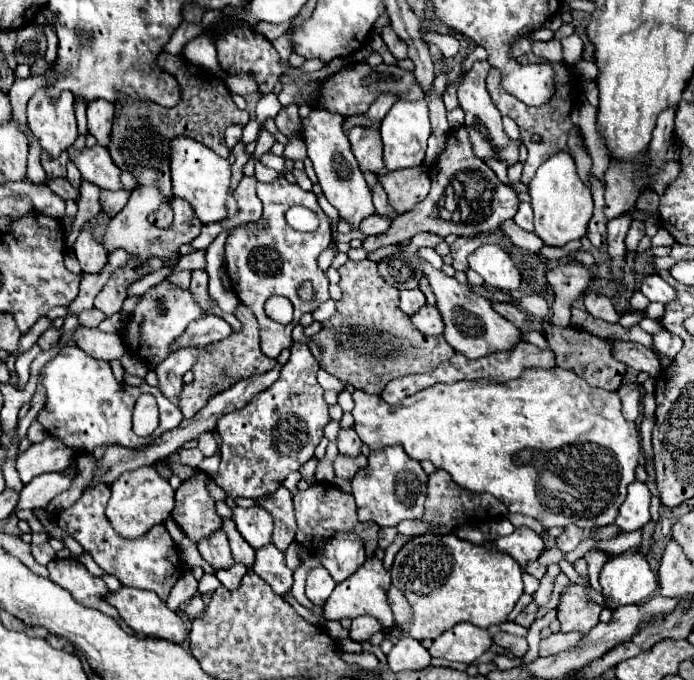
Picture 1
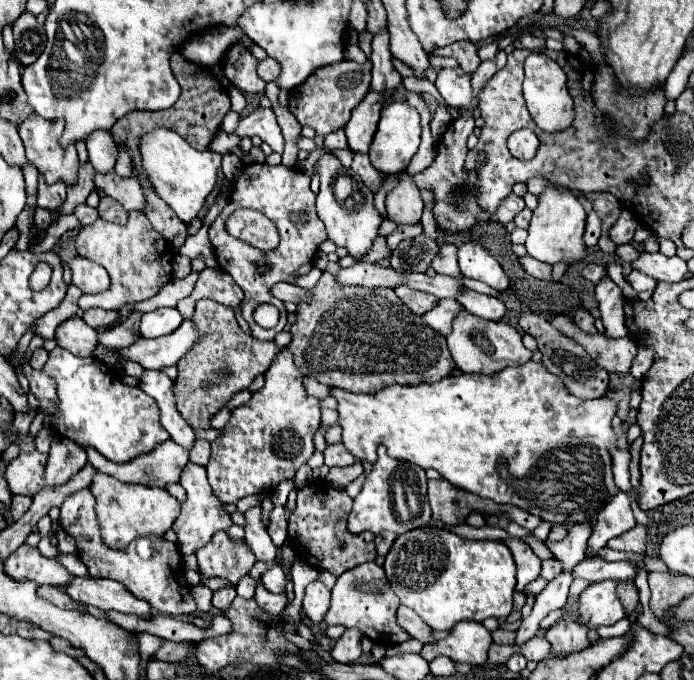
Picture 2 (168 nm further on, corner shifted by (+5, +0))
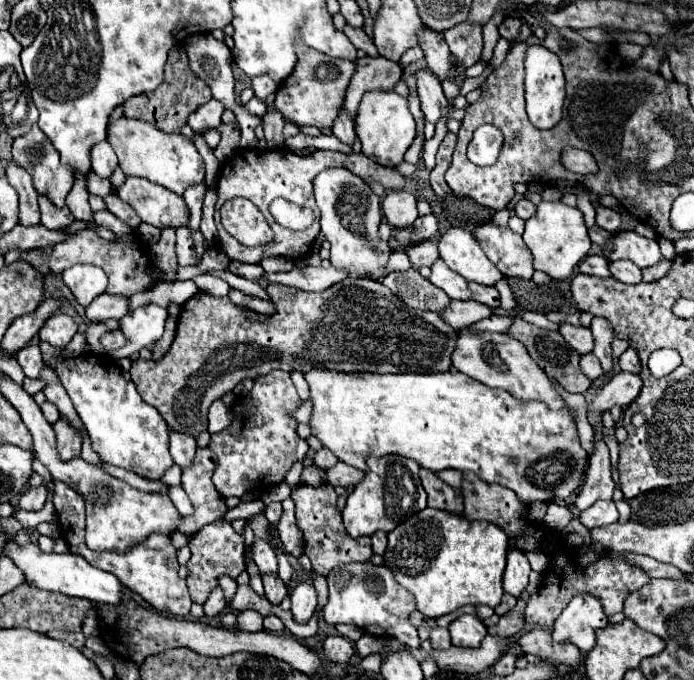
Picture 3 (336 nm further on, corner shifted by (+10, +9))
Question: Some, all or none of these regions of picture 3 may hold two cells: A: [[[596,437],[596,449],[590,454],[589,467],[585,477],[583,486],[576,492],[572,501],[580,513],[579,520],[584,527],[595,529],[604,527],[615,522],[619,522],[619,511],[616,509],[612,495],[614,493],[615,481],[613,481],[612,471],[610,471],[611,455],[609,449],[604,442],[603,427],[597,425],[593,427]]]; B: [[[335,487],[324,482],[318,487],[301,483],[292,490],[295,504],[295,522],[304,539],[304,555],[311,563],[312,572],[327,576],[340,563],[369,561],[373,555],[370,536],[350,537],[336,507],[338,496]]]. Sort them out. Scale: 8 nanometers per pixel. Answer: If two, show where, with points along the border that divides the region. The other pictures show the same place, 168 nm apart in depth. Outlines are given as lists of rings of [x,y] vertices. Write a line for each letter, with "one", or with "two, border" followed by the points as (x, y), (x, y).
A: two, border (611, 500), (599, 499), (580, 514)
B: one

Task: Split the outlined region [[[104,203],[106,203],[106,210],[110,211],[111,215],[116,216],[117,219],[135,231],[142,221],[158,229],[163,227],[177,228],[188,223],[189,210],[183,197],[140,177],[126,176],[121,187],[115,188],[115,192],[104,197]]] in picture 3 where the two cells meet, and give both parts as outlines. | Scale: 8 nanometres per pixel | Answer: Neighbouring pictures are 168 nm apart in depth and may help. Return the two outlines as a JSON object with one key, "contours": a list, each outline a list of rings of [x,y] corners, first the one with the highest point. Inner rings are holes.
{"contours":[[[[126,176],[115,194],[132,207],[140,220],[158,229],[187,225],[189,210],[184,198],[140,177]]],[[[115,192],[104,197],[104,203],[106,203],[106,210],[110,211],[111,215],[116,216],[117,219],[126,223],[133,230],[136,231],[137,227],[142,223],[140,216],[134,212],[132,207],[121,201]]]]}

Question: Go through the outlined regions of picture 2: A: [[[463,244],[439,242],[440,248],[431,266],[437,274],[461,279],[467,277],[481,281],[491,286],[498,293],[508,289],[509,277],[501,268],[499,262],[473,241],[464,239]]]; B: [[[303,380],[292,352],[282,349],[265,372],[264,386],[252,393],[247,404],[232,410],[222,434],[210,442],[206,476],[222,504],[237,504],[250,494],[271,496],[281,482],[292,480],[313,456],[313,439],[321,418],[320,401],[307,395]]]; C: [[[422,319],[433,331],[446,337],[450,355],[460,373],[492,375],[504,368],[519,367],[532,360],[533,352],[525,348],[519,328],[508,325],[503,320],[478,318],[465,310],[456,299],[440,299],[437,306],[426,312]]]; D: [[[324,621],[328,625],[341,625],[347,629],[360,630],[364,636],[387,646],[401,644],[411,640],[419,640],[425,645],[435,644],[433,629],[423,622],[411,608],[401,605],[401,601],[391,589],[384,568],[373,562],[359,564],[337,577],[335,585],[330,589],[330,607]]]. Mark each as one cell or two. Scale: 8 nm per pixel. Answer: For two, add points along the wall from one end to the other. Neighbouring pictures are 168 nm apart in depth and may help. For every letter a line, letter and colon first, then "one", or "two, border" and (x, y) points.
A: two, border (457, 244), (457, 265), (462, 276)
B: one
C: two, border (464, 309), (452, 319), (451, 331), (446, 337)
D: two, border (400, 604), (396, 609), (396, 620), (411, 637)

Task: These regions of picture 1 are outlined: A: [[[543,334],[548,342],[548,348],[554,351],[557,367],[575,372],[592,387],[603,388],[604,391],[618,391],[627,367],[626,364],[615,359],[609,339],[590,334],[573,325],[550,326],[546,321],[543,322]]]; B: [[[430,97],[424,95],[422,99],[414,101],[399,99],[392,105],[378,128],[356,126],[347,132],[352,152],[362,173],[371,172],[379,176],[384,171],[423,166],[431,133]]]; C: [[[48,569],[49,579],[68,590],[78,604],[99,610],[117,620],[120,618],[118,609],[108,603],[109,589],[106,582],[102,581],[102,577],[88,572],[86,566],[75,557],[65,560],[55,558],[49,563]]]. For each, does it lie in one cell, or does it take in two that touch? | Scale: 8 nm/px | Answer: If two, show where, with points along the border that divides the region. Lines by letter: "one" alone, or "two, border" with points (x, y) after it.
A: one
B: two, border (378, 128), (382, 149), (385, 170)
C: one

